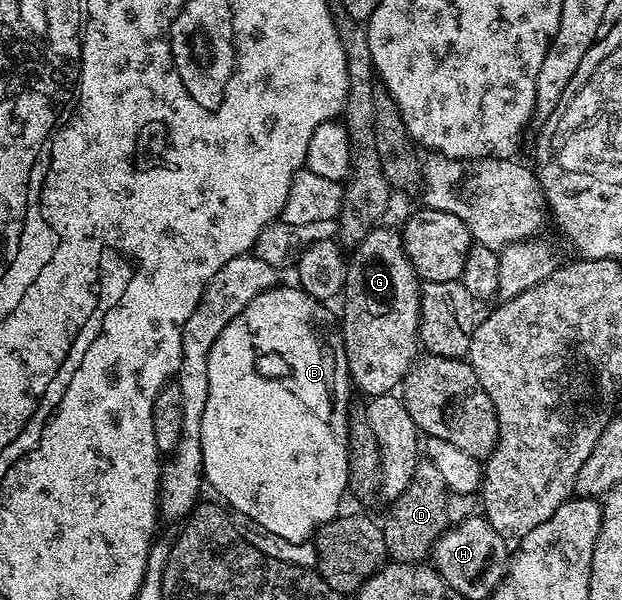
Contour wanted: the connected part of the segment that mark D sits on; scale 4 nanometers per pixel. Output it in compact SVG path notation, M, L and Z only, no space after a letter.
M427 457L421 458L414 469L410 485L402 489L397 499L391 500L392 512L389 513L388 520L383 520L382 523L389 560L420 565L431 556L432 546L450 526L446 513L449 494L442 481L442 473L438 473L438 468Z

